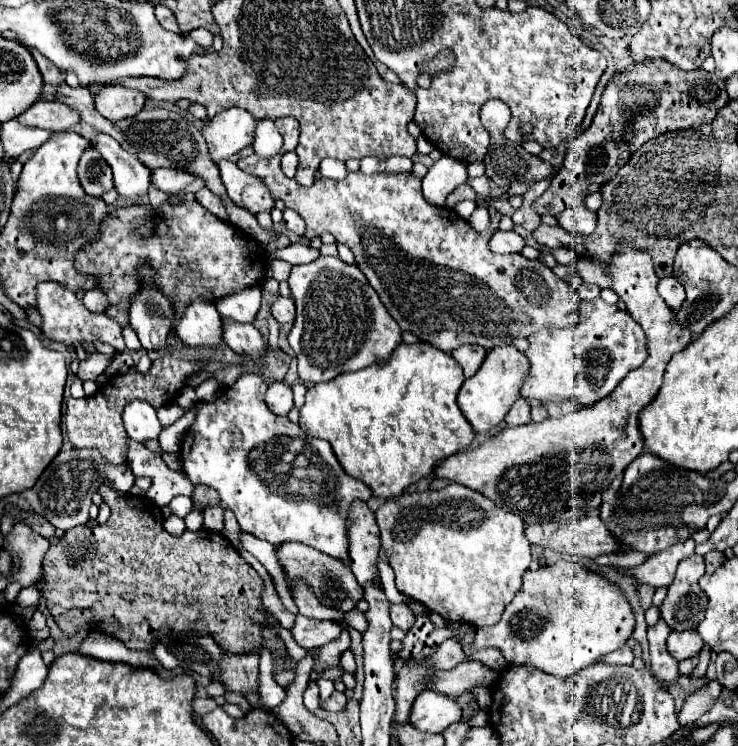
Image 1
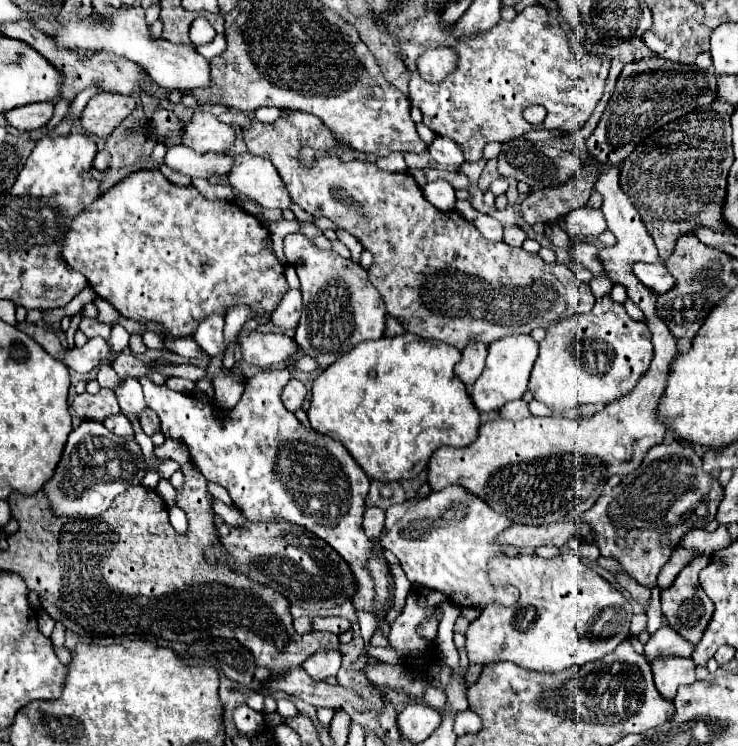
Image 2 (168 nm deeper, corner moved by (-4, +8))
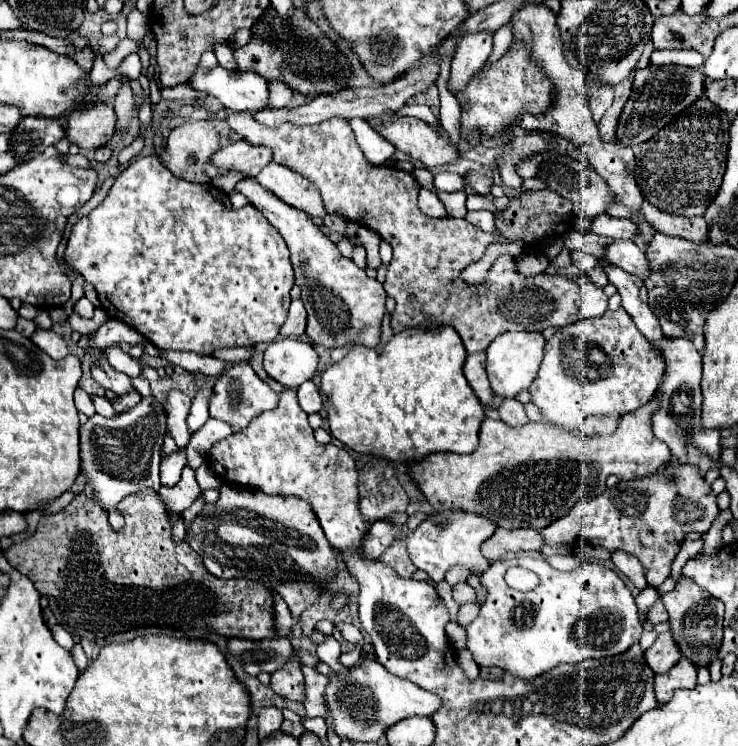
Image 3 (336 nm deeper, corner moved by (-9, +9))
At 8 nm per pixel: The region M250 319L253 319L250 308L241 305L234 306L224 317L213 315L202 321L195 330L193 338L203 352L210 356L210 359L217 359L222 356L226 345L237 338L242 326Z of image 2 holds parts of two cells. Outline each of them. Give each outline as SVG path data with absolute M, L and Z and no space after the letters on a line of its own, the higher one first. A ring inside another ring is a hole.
M234 306L228 310L224 315L225 326L223 330L223 336L225 338L225 345L230 344L237 338L240 329L244 326L252 317L252 310L247 306Z
M213 315L202 321L194 332L194 340L203 352L210 356L210 359L217 359L225 351L224 326L224 318L220 315Z

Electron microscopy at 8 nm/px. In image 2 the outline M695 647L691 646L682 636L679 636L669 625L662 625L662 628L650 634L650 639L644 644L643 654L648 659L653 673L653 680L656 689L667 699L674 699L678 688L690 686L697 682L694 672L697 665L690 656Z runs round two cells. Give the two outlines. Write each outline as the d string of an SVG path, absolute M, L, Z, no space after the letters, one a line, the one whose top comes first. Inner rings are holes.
M669 625L650 634L650 639L644 644L643 654L649 663L654 660L669 657L690 657L695 647L691 646L682 636L679 636Z
M691 657L661 658L654 660L650 665L656 689L667 699L674 699L678 688L681 688L681 686L690 686L690 684L697 682L696 674L694 672L697 665Z

